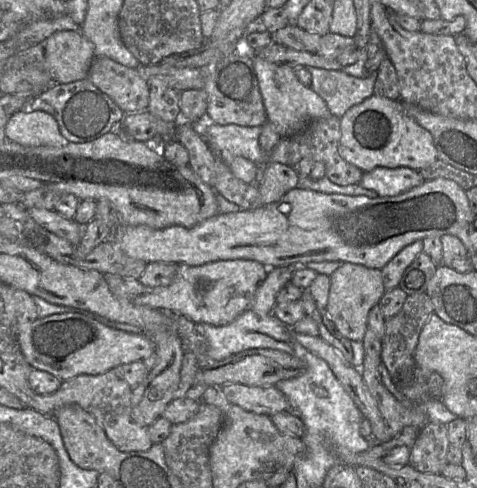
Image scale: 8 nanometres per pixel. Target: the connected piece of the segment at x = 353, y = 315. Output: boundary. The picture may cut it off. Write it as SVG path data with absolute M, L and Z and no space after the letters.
M342 262L330 275L330 291L326 311L340 333L350 341L363 341L368 329L370 310L379 304L385 294L381 269Z

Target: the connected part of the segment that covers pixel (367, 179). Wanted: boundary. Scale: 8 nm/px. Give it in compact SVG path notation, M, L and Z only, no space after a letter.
M376 167L364 172L359 185L376 191L379 196L396 196L423 184L424 181L419 171L408 167Z

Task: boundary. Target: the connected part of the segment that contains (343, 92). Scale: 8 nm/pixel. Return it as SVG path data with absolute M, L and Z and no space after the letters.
M306 67L312 76L310 87L327 104L330 113L341 117L352 106L363 102L374 92L378 70L358 78L341 70Z

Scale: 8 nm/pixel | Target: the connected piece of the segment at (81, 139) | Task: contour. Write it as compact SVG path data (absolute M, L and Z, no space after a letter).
M88 78L61 84L52 84L48 89L30 100L33 111L44 111L58 123L61 135L69 143L85 143L116 130L126 115L105 93Z

